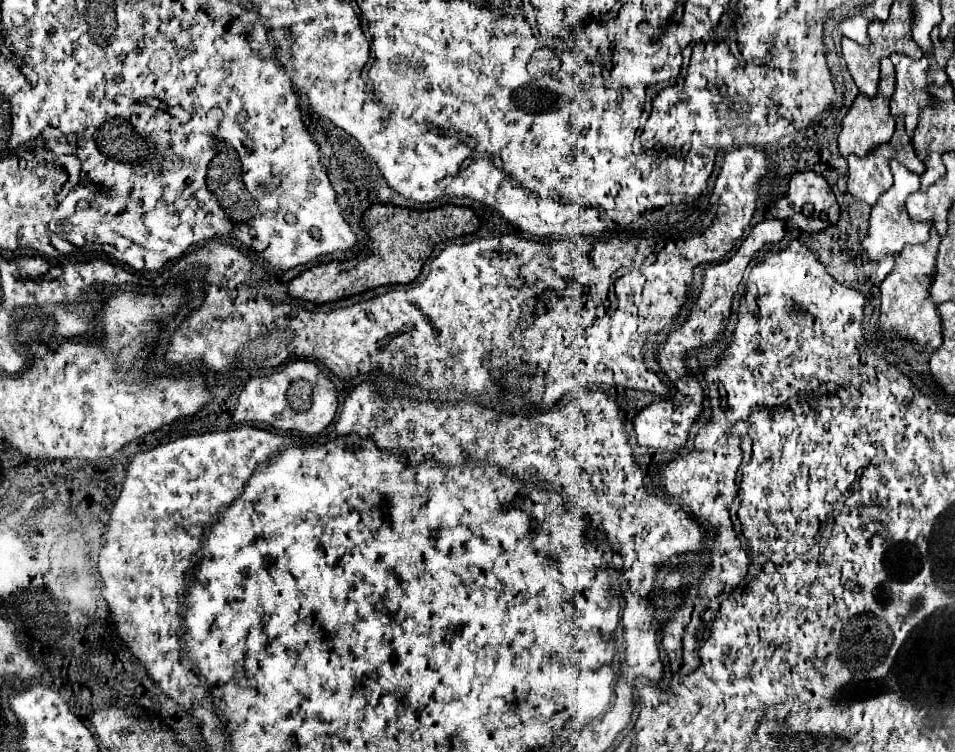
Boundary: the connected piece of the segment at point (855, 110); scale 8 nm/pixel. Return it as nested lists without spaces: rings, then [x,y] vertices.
[[[881,58],[881,82],[879,82],[879,92],[873,98],[867,96],[857,96],[855,104],[851,106],[849,114],[843,120],[843,130],[839,134],[839,150],[843,156],[855,154],[855,156],[865,156],[873,146],[887,142],[893,132],[895,132],[896,121],[889,112],[889,99],[893,96],[893,68],[891,68],[889,58]]]

